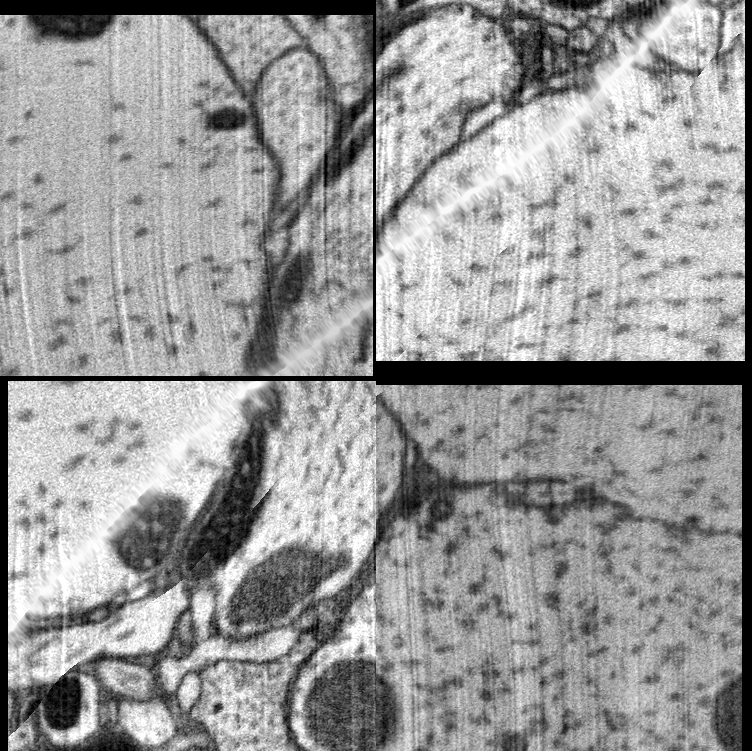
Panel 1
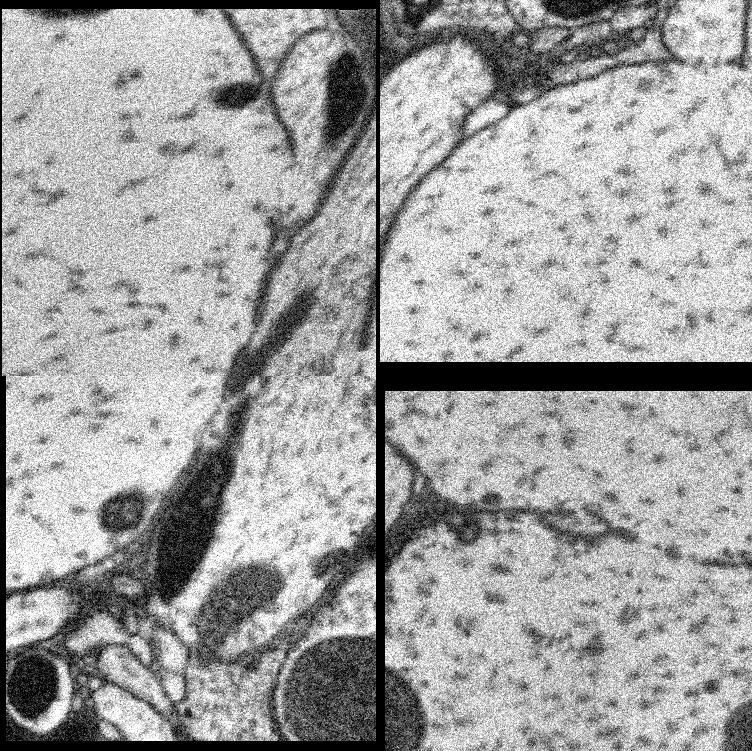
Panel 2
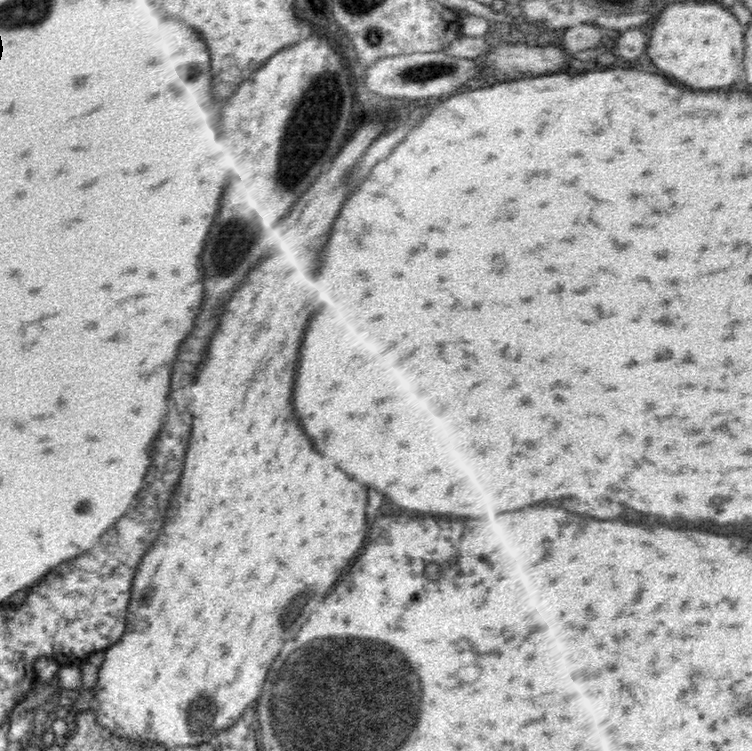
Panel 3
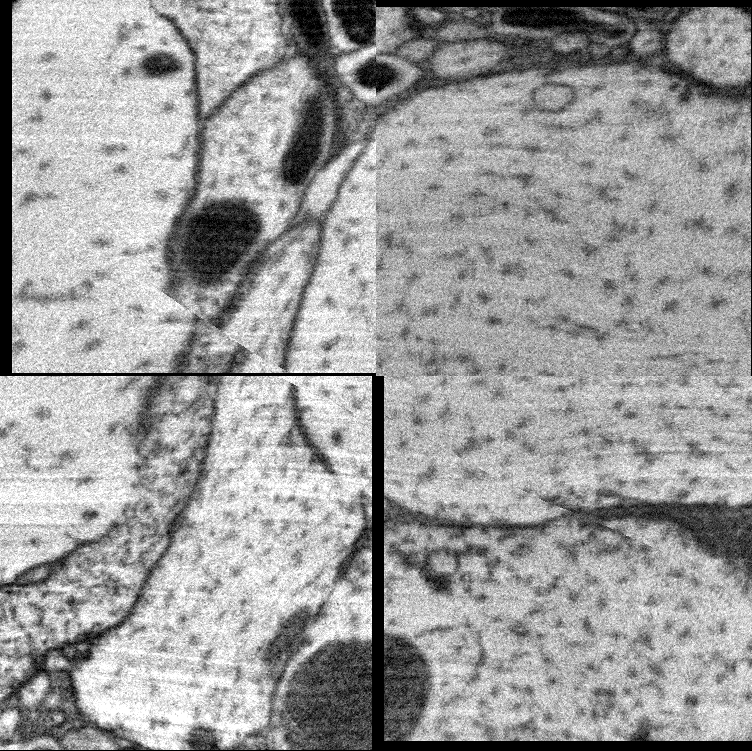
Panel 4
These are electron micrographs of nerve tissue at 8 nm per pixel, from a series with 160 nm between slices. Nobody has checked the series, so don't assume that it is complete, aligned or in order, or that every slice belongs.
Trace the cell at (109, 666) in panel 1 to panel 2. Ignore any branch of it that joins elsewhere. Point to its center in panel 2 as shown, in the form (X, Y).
(116, 663)

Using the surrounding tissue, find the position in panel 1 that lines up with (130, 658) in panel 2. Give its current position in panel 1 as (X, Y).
(152, 673)

